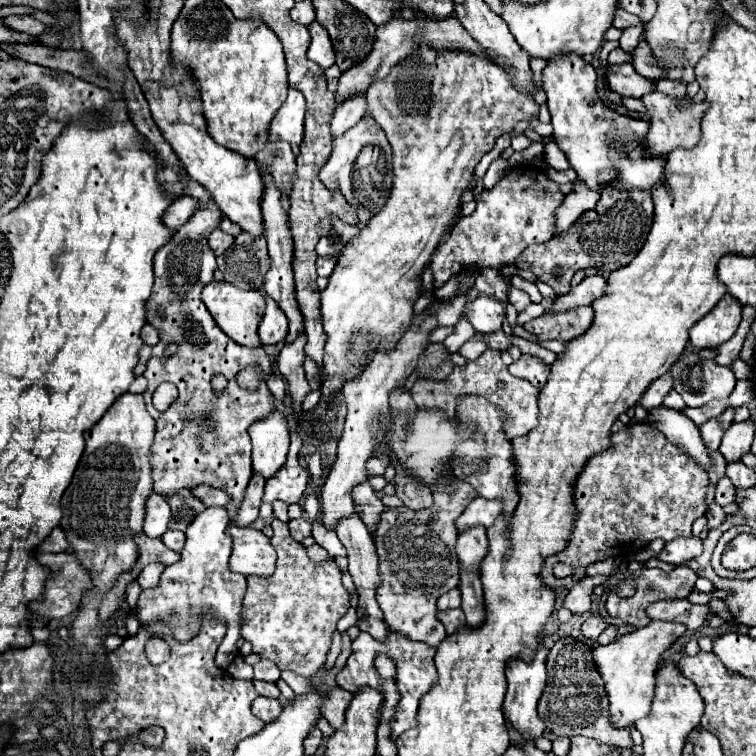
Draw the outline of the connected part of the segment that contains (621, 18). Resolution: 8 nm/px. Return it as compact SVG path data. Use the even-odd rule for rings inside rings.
M616 10L616 14L614 14L614 22L612 22L612 26L614 26L614 28L626 30L626 28L636 26L636 24L640 24L638 16L632 16L632 14L624 12L624 10Z

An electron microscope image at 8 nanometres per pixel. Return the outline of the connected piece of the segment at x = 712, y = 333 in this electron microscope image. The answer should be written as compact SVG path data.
M726 294L700 322L690 330L690 342L694 348L716 348L730 340L740 324L742 306Z

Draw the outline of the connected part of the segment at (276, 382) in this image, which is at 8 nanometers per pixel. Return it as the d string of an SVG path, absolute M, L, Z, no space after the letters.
M272 374L272 376L268 376L268 380L266 380L266 386L268 386L268 390L272 392L272 396L274 398L278 398L280 402L284 400L284 380L278 376L278 374Z

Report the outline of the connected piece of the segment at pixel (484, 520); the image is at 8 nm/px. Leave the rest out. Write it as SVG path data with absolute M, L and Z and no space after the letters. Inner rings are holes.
M476 498L468 504L468 508L460 514L456 520L456 528L460 532L468 530L470 526L482 524L486 528L492 526L496 516L502 512L502 500L486 500L486 498Z

